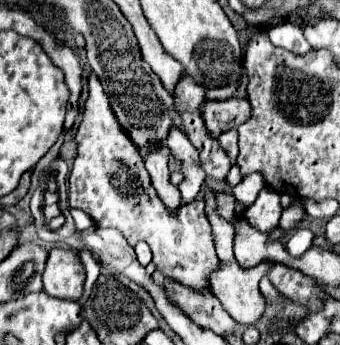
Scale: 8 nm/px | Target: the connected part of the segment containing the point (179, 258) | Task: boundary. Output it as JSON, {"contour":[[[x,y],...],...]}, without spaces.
{"contour":[[[90,76],[88,100],[84,104],[84,116],[76,134],[78,156],[68,176],[68,202],[70,208],[84,210],[98,228],[116,228],[124,234],[130,246],[144,240],[152,250],[152,262],[164,276],[202,290],[208,282],[208,272],[216,268],[216,252],[212,244],[212,228],[204,216],[204,200],[194,200],[188,206],[180,206],[180,212],[172,216],[160,198],[156,196],[150,176],[144,168],[144,160],[128,136],[120,132],[116,116],[108,108],[100,80]]]}

